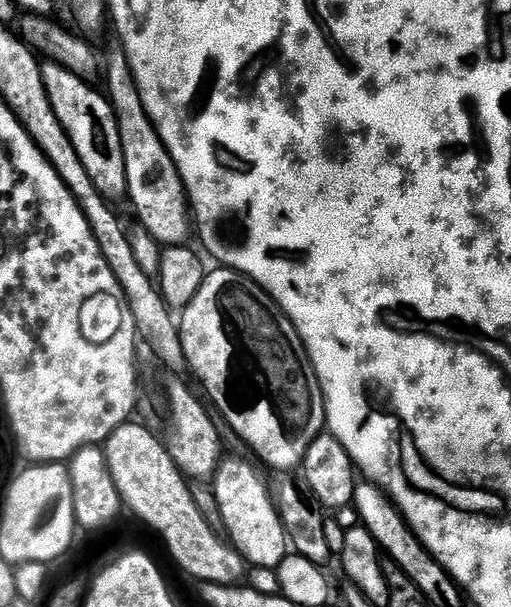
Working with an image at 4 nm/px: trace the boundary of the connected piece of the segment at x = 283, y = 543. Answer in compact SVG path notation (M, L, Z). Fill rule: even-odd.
M225 459L216 469L216 504L220 507L220 516L224 519L224 528L228 531L227 539L233 548L244 557L253 569L277 569L284 557L289 555L288 536L276 510L273 493L268 492L262 477L256 473L252 464L244 460Z

